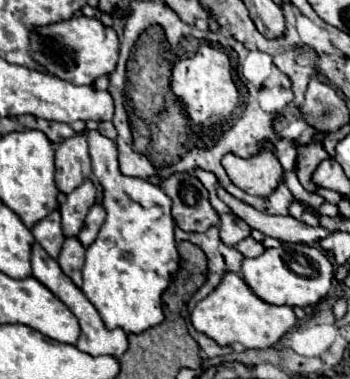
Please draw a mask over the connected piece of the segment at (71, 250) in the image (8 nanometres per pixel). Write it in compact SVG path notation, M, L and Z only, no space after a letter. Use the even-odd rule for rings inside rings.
M67 237L63 243L63 249L57 257L57 263L61 265L63 273L73 279L77 287L81 287L81 269L83 269L83 259L85 259L85 247L77 237Z

